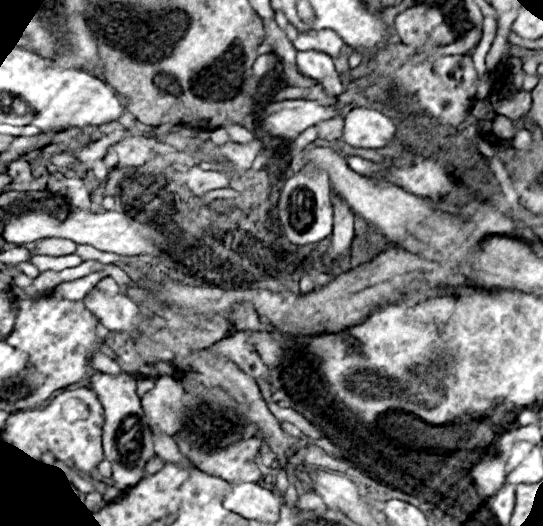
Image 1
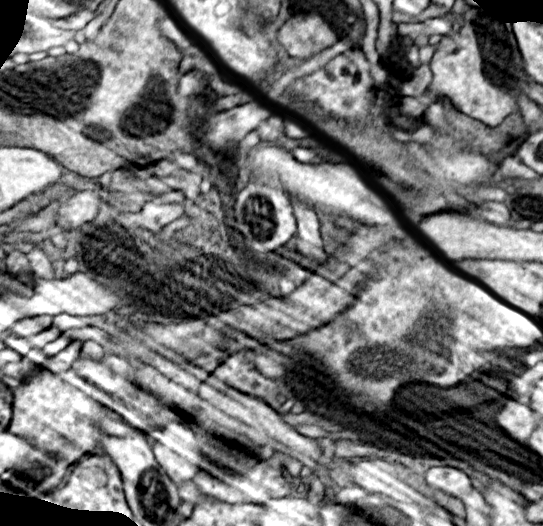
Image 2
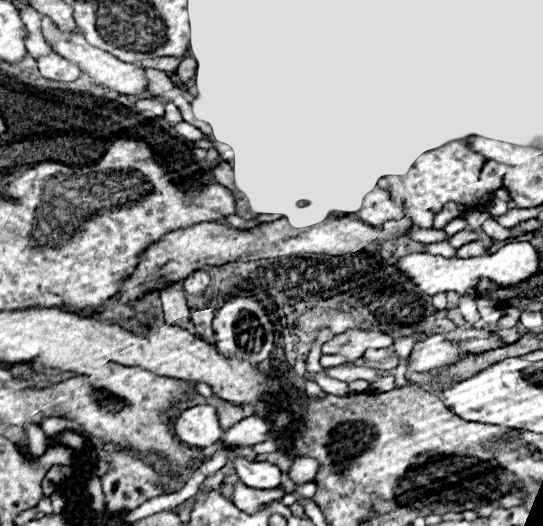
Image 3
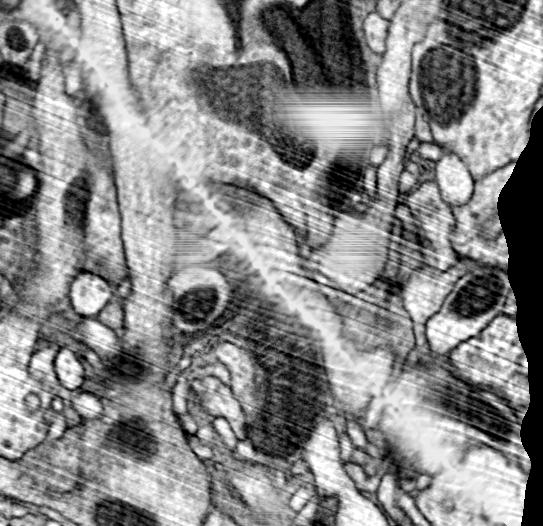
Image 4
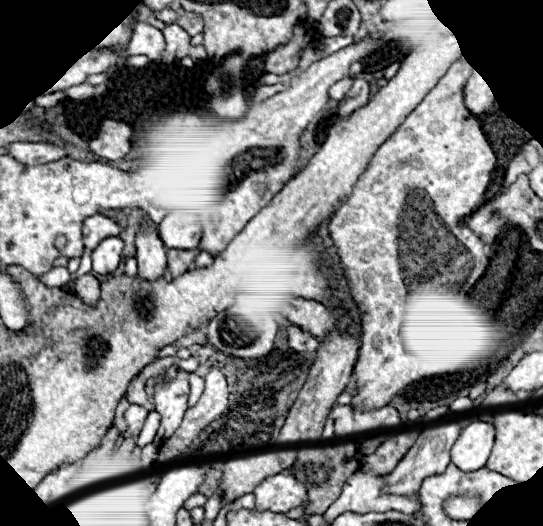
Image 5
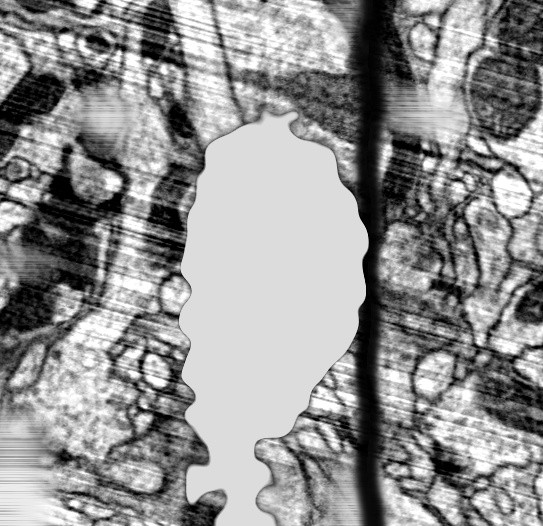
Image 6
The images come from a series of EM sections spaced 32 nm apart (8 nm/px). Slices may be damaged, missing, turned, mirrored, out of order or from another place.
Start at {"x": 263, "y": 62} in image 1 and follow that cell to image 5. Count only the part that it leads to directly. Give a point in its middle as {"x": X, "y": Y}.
{"x": 87, "y": 288}

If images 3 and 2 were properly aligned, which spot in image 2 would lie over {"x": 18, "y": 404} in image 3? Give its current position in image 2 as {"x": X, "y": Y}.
{"x": 435, "y": 169}

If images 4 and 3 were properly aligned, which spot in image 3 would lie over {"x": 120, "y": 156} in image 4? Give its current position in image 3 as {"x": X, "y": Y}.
{"x": 58, "y": 359}

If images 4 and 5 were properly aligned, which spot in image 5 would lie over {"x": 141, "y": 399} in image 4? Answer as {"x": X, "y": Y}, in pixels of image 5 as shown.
{"x": 126, "y": 337}

